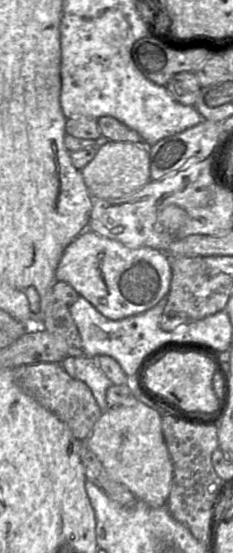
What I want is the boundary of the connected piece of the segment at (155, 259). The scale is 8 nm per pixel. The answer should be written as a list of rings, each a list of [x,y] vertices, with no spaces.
[[[87,229],[65,249],[55,276],[57,281],[71,285],[103,316],[121,320],[153,308],[167,296],[172,279],[171,258],[149,247],[129,248]]]

